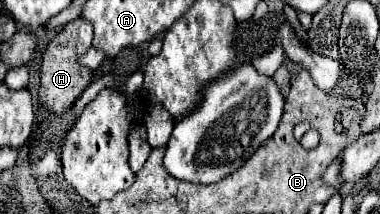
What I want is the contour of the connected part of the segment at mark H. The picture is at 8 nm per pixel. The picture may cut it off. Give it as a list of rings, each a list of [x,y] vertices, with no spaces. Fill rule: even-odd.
[[[77,18],[69,22],[47,46],[47,52],[41,62],[41,106],[51,112],[65,112],[73,106],[73,102],[81,96],[81,92],[91,84],[91,70],[77,64],[77,56],[87,52],[93,40],[93,26],[89,22],[83,22],[83,18]]]

